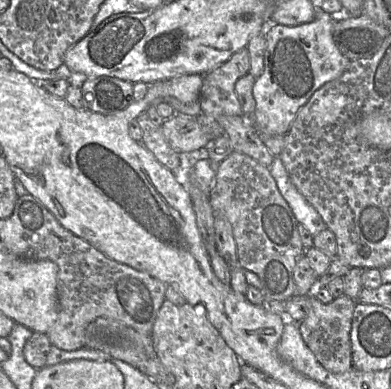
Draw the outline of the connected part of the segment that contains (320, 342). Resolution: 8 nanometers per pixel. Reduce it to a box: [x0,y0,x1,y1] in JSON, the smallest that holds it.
[298,292,357,373]

